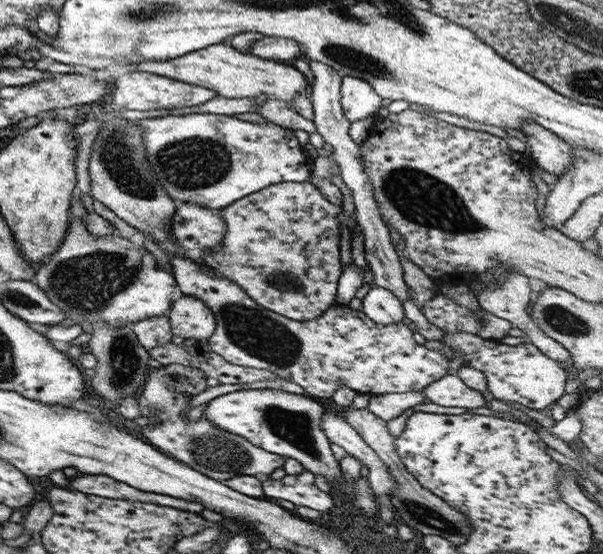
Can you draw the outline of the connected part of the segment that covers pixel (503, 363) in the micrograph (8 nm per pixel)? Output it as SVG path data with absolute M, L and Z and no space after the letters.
M444 332L438 341L449 347L452 354L457 353L461 357L463 367L471 367L483 373L487 391L495 399L512 401L527 409L541 410L555 403L565 393L564 384L569 370L564 363L545 357L531 342L509 346L469 332Z

